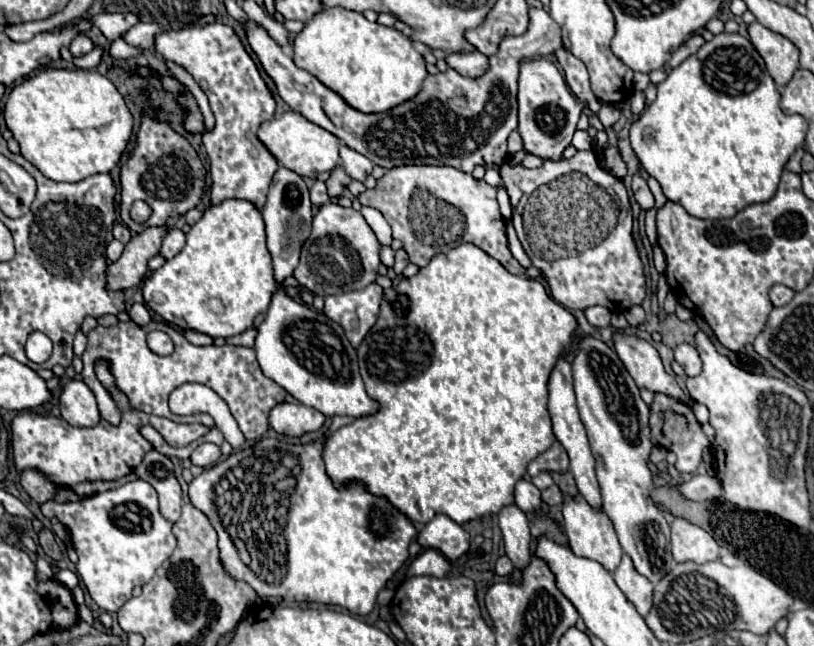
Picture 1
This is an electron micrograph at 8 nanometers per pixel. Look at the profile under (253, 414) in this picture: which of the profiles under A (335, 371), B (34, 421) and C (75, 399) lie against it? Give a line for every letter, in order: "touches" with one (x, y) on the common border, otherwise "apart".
A: touches (268, 376)
B: touches (170, 419)
C: touches (95, 398)

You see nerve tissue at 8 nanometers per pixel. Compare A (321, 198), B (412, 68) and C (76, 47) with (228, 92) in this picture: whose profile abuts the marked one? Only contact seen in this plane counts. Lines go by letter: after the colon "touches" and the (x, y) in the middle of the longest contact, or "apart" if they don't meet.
A: apart
B: apart
C: apart

